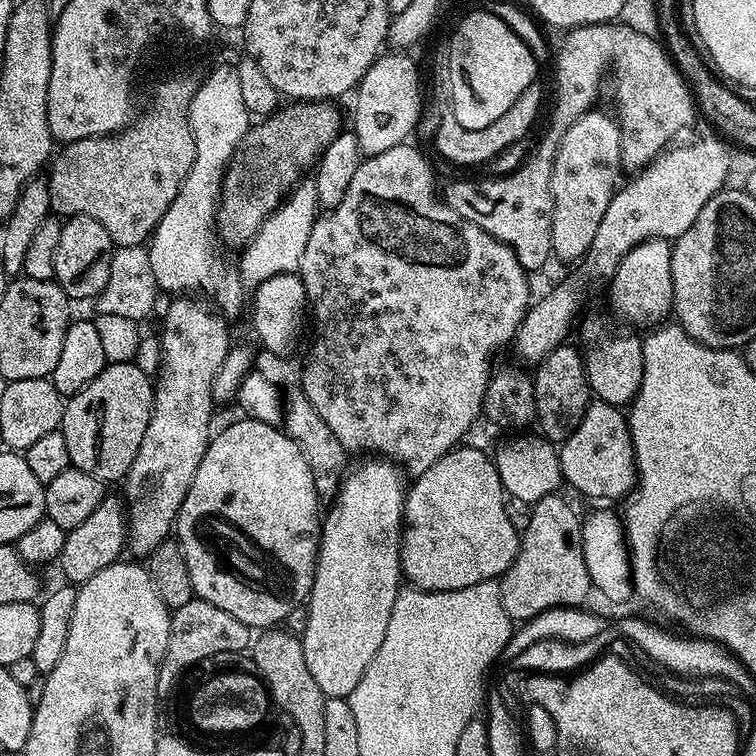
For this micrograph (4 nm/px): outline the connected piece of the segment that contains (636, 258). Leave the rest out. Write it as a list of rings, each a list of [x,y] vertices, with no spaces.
[[[647,240],[634,246],[634,250],[622,258],[610,281],[610,289],[612,308],[626,323],[637,324],[643,330],[648,330],[663,325],[673,315],[674,278],[670,274],[671,257],[672,244],[669,241]]]

